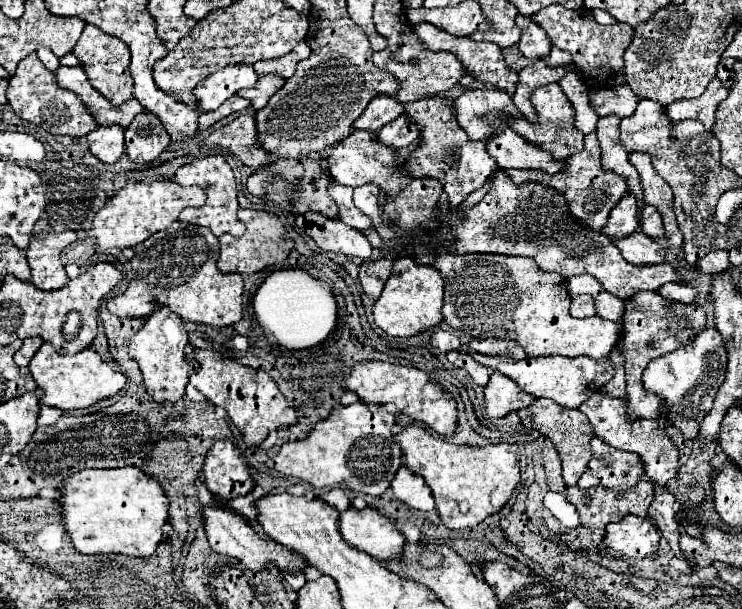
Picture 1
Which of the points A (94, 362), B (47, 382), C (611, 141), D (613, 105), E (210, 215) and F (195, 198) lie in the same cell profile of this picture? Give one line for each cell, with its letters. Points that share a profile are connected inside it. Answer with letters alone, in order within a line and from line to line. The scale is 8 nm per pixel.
A B
C
D
E
F

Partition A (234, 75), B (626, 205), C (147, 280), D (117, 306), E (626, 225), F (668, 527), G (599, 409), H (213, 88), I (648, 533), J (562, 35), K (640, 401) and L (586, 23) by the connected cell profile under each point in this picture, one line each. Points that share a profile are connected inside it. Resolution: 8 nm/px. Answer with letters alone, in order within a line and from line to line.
A H
B E
C D
F
G
I
J L
K

